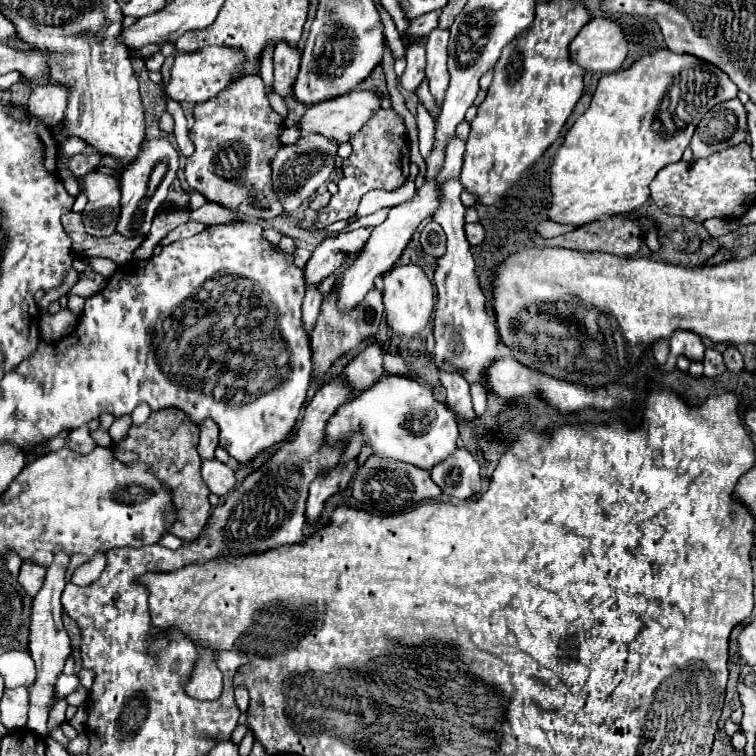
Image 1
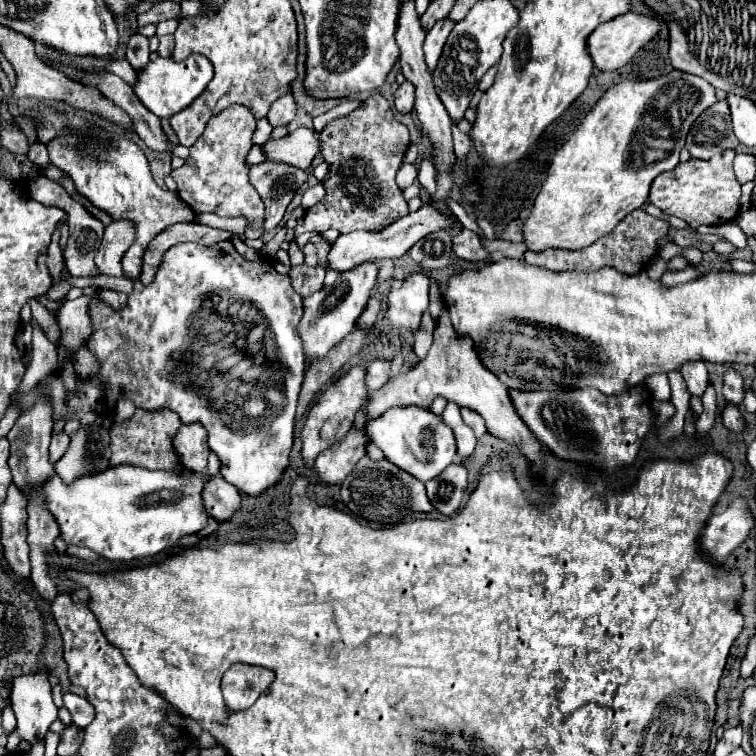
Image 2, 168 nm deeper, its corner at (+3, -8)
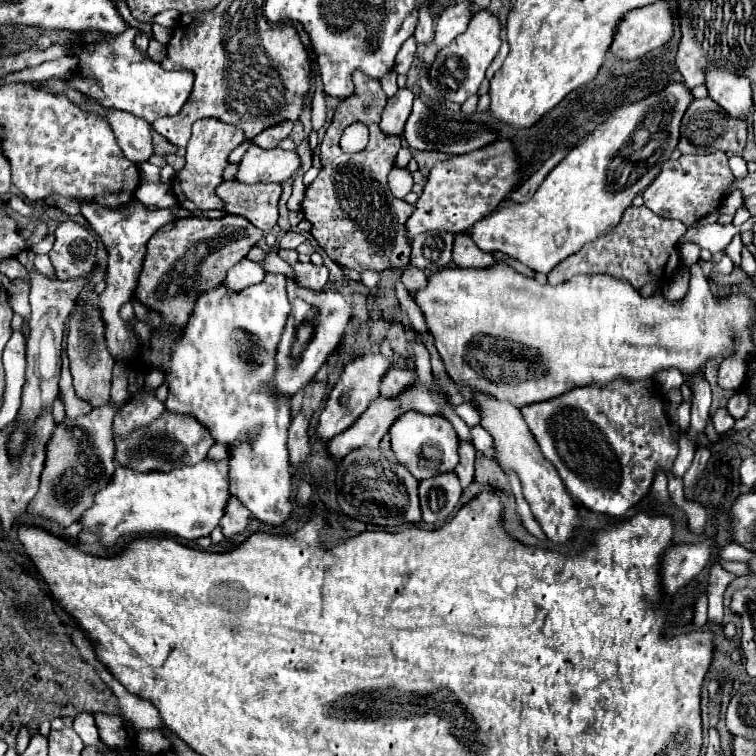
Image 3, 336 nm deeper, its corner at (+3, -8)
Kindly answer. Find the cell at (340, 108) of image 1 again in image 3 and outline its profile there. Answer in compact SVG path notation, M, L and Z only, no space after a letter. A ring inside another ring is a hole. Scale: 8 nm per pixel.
M252 144L240 160L234 178L242 184L284 182L290 176L294 176L298 168L300 158L296 152L286 152L282 148L262 150L256 144Z

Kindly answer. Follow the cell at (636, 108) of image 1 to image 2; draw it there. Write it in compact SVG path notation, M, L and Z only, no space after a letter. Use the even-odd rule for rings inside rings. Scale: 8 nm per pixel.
M672 70L654 80L622 80L608 88L602 100L588 112L574 136L556 152L548 178L534 200L530 218L524 222L524 242L530 250L542 252L546 248L578 250L590 246L594 240L612 232L612 228L632 210L648 202L648 190L654 178L666 170L674 170L680 162L680 150L694 120L717 101L712 84L698 76Z

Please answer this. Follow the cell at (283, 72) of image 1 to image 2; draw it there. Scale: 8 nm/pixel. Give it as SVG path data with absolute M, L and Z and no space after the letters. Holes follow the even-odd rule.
M286 92L286 96L280 96L268 112L268 120L272 126L282 126L282 124L290 124L294 120L296 114L296 102L292 98L292 92Z

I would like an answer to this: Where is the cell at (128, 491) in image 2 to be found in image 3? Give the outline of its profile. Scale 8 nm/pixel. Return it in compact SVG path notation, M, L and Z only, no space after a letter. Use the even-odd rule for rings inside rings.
M202 460L196 466L174 468L170 472L128 472L118 466L110 484L98 492L96 502L78 520L84 528L100 528L102 544L108 548L118 540L168 532L184 540L210 536L226 512L228 460Z

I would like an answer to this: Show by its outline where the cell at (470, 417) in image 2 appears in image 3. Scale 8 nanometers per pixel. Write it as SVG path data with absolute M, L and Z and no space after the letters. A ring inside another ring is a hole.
M474 426L470 432L472 432L472 438L474 438L474 448L482 454L490 454L492 448L494 448L492 436L482 426Z

